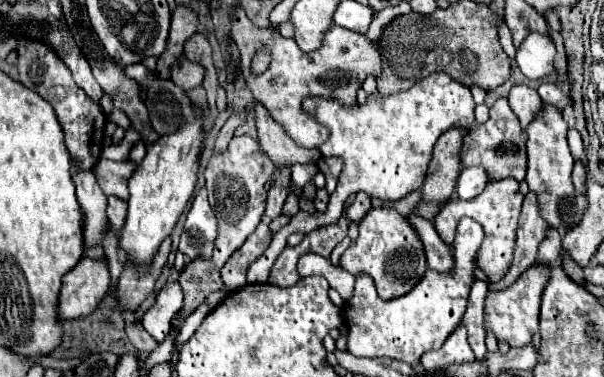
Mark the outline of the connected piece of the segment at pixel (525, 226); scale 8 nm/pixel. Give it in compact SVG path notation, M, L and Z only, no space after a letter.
M527 194L525 202L523 202L523 210L521 210L521 218L519 218L519 228L517 228L517 244L515 244L515 254L513 254L513 262L507 270L507 274L499 280L499 282L491 282L489 290L505 290L507 286L511 286L529 266L535 264L535 256L537 256L537 248L539 244L545 240L547 236L547 222L543 222L541 214L539 214L539 200L535 198L535 194Z

